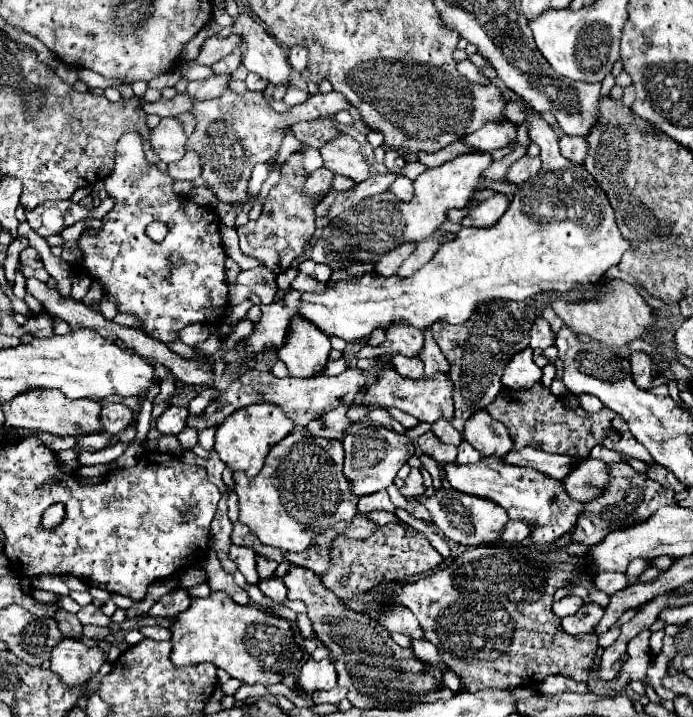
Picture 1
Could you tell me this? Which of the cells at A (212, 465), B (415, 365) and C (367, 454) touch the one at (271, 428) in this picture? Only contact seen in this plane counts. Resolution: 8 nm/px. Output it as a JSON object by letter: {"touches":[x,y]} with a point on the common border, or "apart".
{"A":{"touches":[219,457]},"B":"apart","C":"apart"}

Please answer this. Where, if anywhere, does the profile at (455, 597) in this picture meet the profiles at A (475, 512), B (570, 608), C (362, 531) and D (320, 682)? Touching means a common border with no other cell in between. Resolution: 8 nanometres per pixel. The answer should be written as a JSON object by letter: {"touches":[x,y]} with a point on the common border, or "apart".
{"A":{"touches":[478,545]},"B":{"touches":[553,609]},"C":"apart","D":"apart"}

